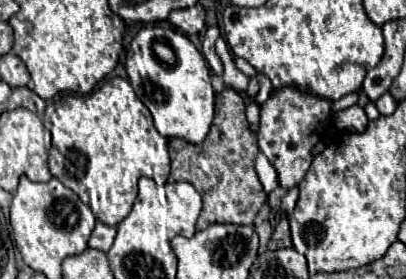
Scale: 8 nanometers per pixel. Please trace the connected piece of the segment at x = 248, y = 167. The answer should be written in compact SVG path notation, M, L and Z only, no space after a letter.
M223 89L215 95L215 119L209 135L201 143L189 143L179 137L169 139L169 181L187 181L203 197L203 211L197 221L197 231L209 227L211 223L237 223L249 227L253 225L255 215L267 201L267 193L263 191L255 173L257 153L259 147L255 131L245 117L245 99L233 89Z

